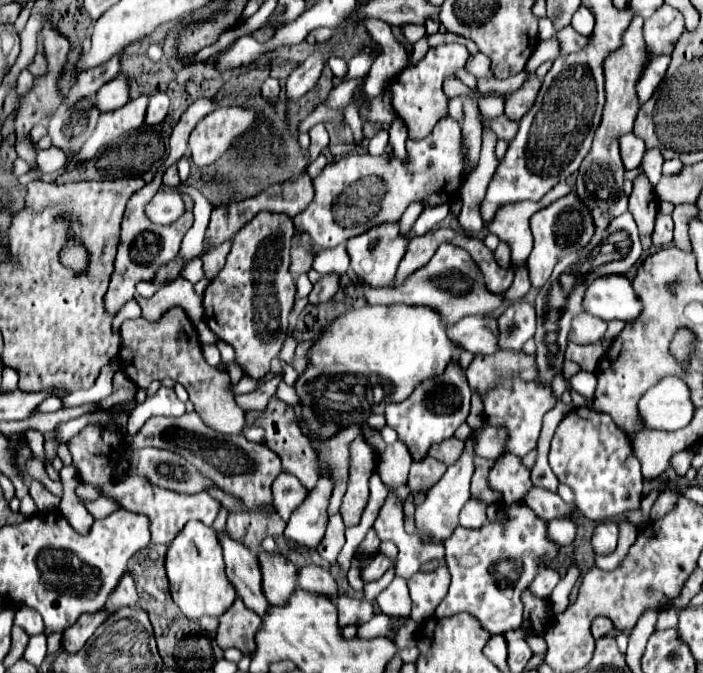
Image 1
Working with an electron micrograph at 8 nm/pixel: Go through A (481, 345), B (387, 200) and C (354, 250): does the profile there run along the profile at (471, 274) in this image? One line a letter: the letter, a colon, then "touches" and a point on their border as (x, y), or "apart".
A: touches (471, 315)
B: apart
C: touches (378, 286)

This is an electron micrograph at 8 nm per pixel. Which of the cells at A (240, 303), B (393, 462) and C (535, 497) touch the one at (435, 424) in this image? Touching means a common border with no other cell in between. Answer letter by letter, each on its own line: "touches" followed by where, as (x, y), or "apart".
A: apart
B: touches (406, 446)
C: apart

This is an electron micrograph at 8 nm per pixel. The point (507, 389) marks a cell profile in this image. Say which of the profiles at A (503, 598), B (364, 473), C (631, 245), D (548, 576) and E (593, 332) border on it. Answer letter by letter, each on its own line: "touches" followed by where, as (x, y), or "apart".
A: touches (514, 453)
B: apart
C: touches (540, 382)
D: apart
E: apart

